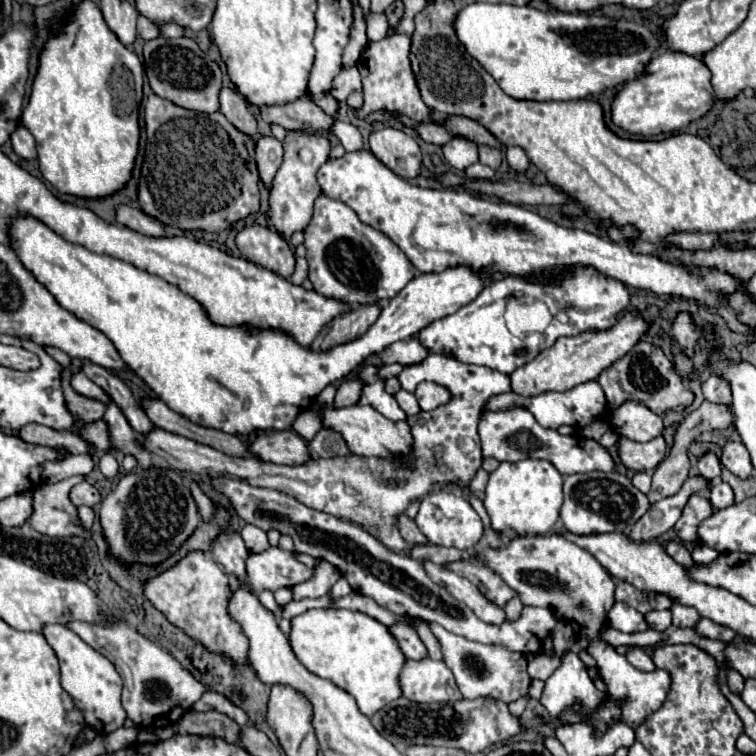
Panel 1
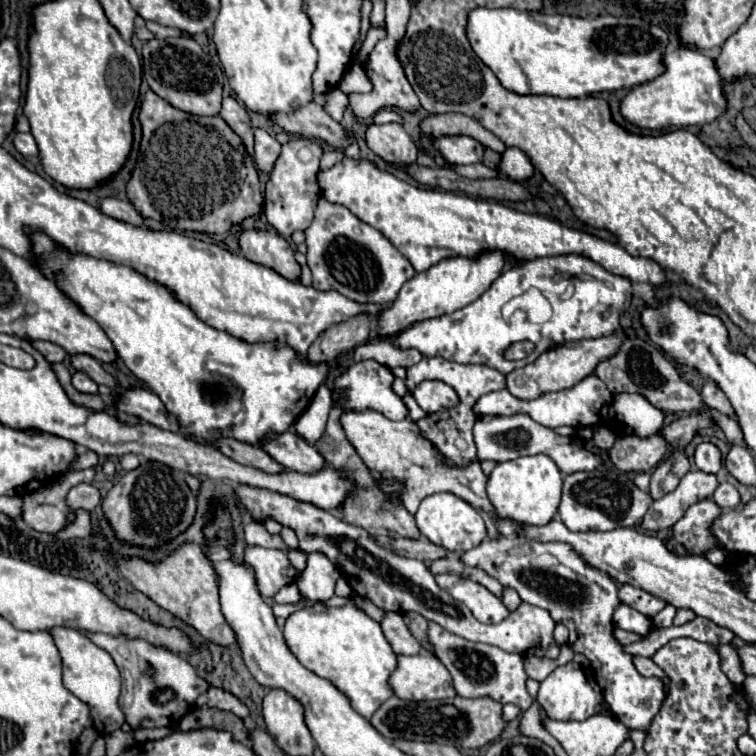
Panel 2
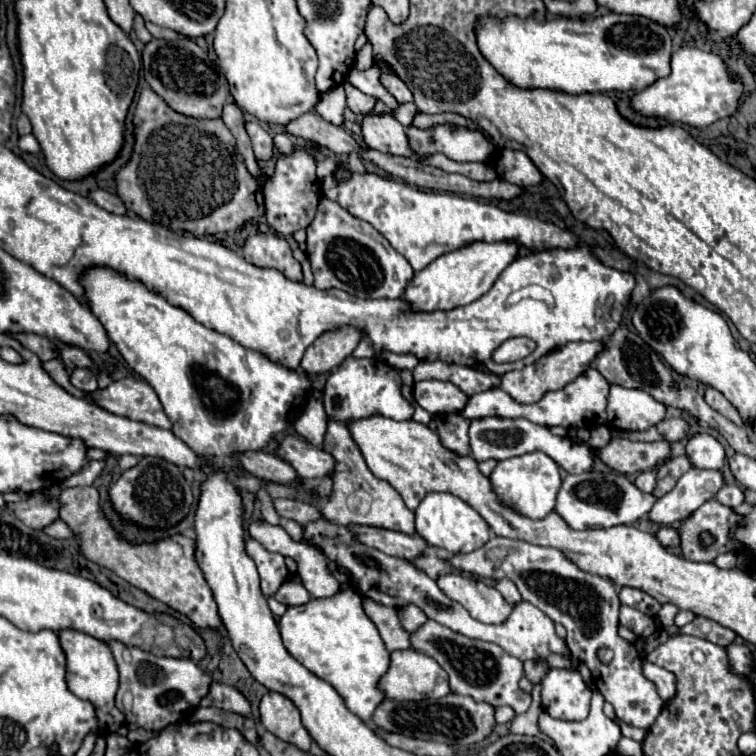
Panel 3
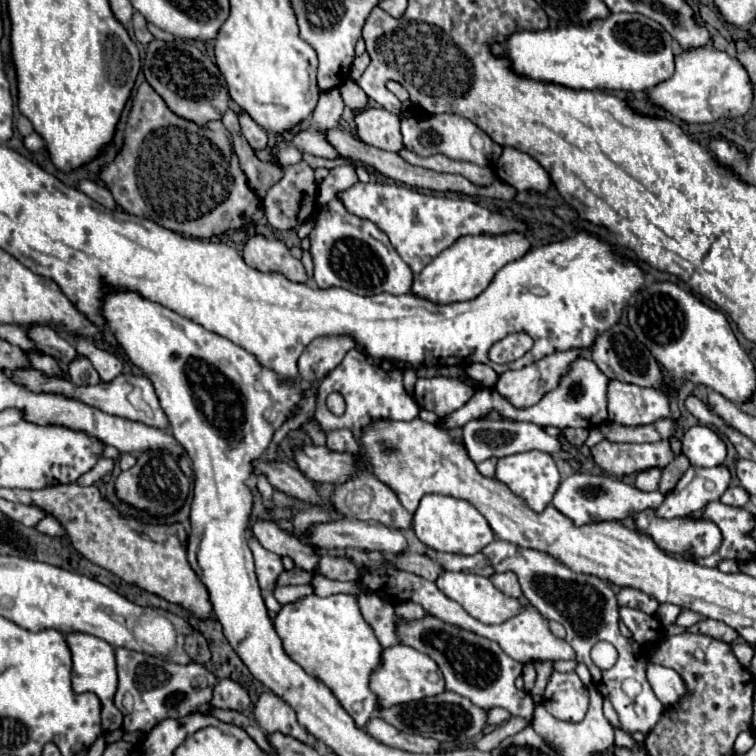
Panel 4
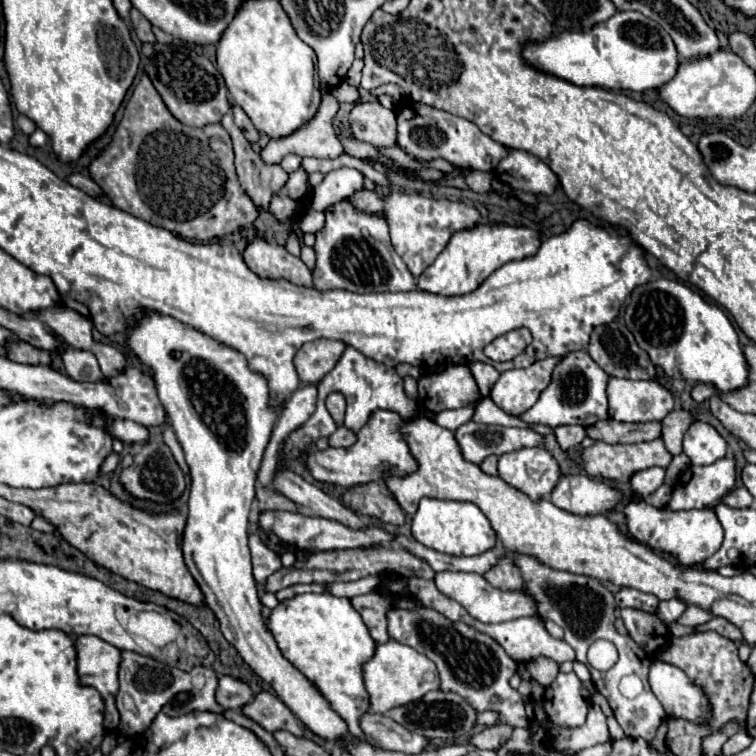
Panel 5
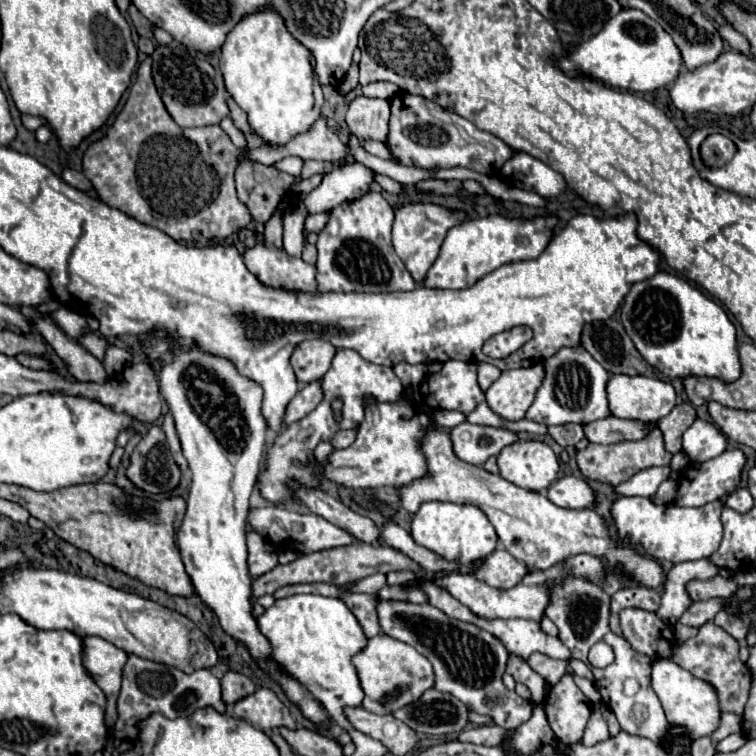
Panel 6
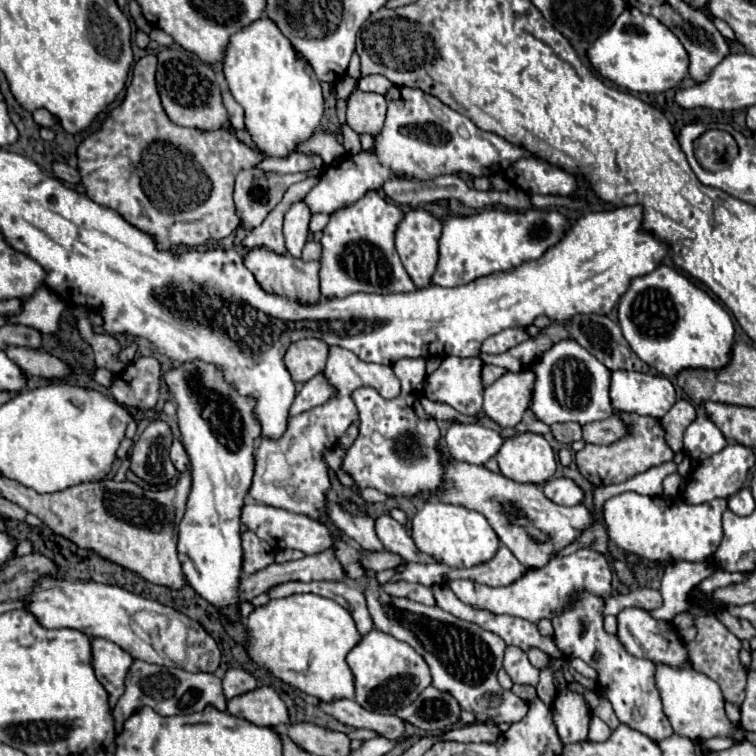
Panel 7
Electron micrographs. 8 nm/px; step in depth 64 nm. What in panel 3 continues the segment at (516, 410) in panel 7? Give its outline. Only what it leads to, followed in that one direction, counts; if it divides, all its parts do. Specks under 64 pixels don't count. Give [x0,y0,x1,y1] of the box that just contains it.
[500,342,602,404]

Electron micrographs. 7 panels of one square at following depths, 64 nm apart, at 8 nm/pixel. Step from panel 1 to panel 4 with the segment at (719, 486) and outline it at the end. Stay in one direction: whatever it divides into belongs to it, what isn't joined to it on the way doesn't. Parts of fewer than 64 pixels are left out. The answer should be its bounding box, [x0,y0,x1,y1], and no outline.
[720,486,750,506]

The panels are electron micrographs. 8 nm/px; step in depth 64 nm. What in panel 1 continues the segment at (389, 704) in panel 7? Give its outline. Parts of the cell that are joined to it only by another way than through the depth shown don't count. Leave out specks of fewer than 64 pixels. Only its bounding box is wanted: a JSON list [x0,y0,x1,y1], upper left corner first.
[398,660,460,702]

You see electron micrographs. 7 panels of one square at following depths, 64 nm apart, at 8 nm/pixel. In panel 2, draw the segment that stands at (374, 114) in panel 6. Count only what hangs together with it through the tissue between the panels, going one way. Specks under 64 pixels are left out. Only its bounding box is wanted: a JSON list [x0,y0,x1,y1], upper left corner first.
[366,122,418,164]

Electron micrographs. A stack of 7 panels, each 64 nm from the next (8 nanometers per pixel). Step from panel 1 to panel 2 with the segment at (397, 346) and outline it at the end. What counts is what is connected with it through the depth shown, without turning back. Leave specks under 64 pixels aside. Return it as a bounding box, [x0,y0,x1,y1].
[352,340,422,368]

